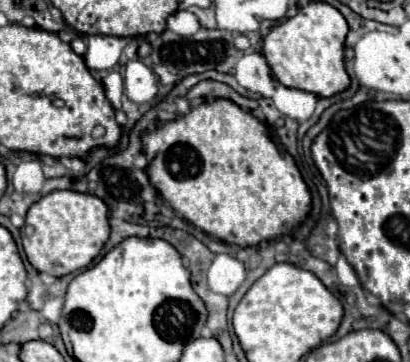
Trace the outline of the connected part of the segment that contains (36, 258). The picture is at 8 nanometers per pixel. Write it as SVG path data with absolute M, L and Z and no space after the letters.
M55 190L29 208L25 226L21 228L21 242L35 270L51 276L65 276L87 268L109 240L109 232L107 204L99 196Z

